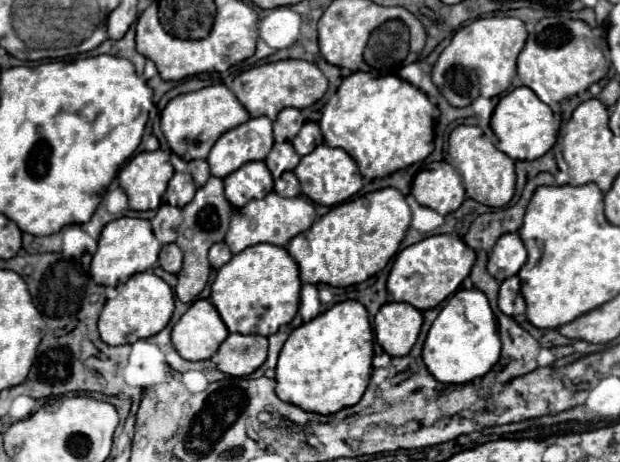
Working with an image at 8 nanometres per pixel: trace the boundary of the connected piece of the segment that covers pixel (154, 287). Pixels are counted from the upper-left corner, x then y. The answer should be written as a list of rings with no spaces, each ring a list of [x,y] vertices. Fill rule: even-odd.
[[[153,272],[133,274],[133,278],[129,278],[124,284],[106,287],[105,293],[107,302],[99,316],[99,334],[101,334],[101,340],[109,346],[133,344],[135,340],[149,338],[161,332],[169,324],[175,308],[173,290],[167,286],[167,282],[163,282]]]

